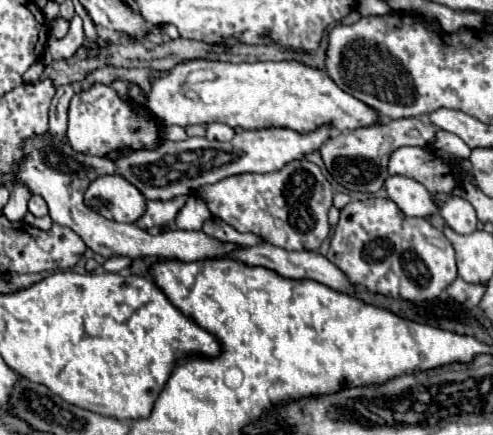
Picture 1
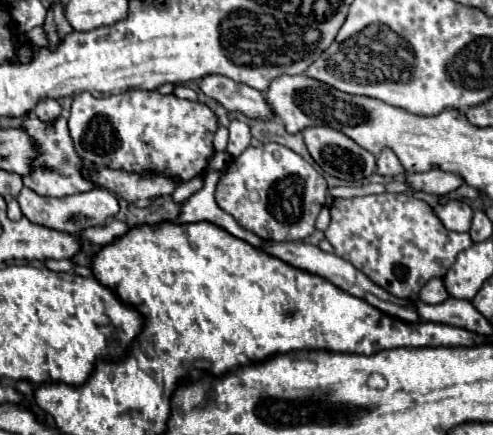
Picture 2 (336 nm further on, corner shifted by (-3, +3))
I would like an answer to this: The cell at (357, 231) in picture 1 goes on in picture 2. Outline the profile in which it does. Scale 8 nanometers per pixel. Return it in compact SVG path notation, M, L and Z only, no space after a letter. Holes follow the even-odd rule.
M408 193L334 199L330 205L330 225L324 235L334 247L334 255L372 277L388 293L408 299L416 299L418 291L432 277L444 277L458 253L472 245L468 233L446 229L428 203Z

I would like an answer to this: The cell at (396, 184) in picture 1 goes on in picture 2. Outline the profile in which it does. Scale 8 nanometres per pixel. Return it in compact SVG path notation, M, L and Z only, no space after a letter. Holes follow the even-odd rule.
M448 201L446 205L440 205L436 207L436 213L440 217L440 221L446 225L446 229L450 231L468 231L470 225L472 225L472 207L464 201Z

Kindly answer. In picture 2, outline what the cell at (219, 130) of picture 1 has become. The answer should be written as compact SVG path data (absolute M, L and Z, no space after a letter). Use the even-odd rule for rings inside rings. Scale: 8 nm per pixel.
M232 121L228 131L230 131L230 139L228 139L226 151L230 157L238 157L250 145L250 139L252 139L250 127L242 121Z

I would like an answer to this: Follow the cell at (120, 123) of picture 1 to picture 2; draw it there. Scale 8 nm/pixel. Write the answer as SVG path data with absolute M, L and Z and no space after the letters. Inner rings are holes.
M134 89L102 99L90 93L78 93L70 109L68 127L76 153L88 163L128 173L154 171L184 183L204 173L214 153L212 139L218 129L218 117L200 101Z

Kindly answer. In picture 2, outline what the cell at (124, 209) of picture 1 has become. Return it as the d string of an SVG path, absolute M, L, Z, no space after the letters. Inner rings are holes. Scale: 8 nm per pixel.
M24 187L16 199L18 199L20 209L22 209L26 219L30 219L36 225L42 225L42 227L48 227L48 229L56 229L56 231L62 231L62 233L70 233L70 235L76 235L76 233L80 233L82 229L88 229L88 227L104 225L120 209L118 207L118 199L110 191L100 189L100 187L92 189L88 193L66 195L66 197L60 197L60 199L56 199L56 197L42 197L42 195L34 193L32 189Z

